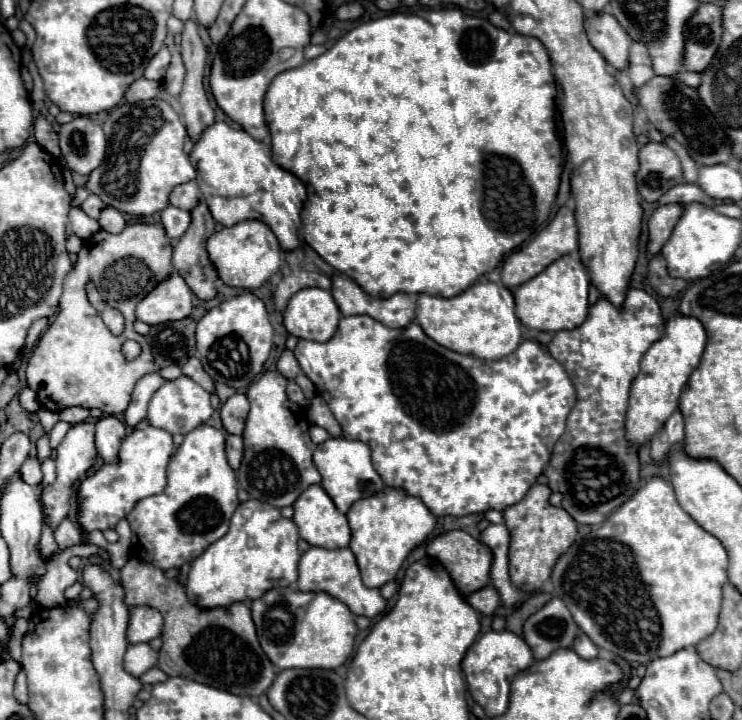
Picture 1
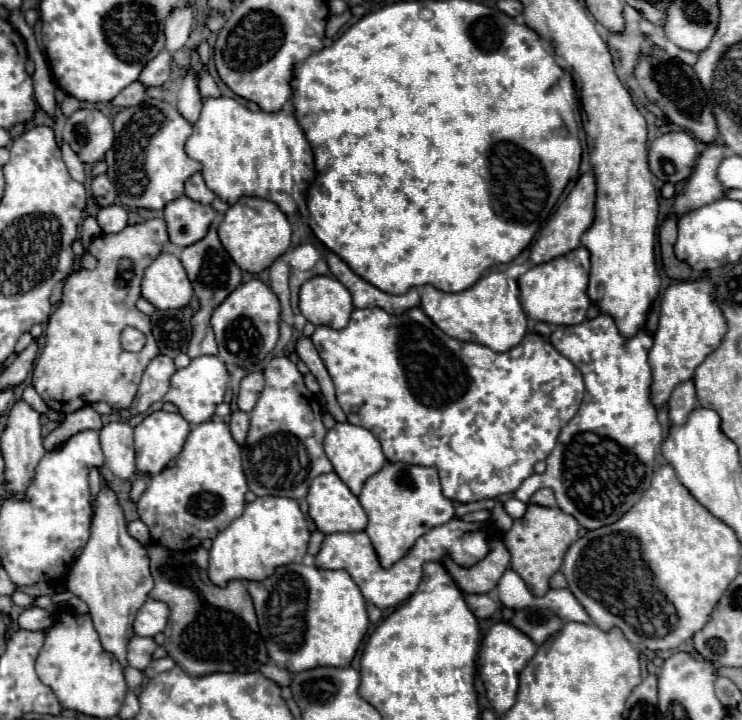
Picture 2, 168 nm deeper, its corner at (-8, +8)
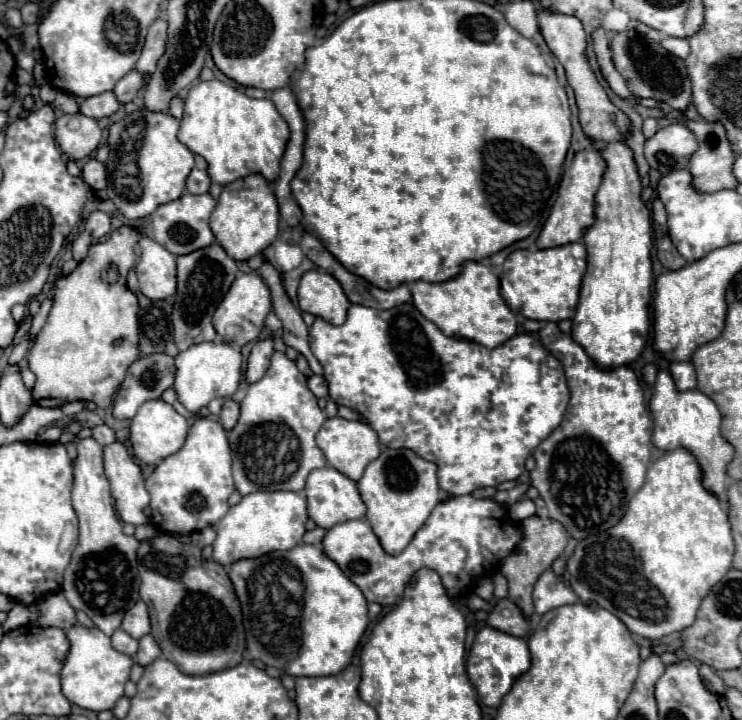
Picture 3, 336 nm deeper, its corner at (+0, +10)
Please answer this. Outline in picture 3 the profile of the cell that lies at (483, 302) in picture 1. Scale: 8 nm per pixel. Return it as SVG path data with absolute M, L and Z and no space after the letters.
M466 261L460 273L442 283L414 281L410 283L412 301L416 309L448 337L468 339L480 343L488 349L508 341L518 327L516 315L508 309L500 295L500 273L492 265L482 265L476 261Z

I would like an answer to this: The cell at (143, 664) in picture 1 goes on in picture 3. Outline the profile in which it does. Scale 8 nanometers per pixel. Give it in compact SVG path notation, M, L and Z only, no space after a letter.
M116 629L112 635L112 647L120 653L128 653L134 657L138 651L138 641L134 637L130 637L128 633L124 633L124 629Z

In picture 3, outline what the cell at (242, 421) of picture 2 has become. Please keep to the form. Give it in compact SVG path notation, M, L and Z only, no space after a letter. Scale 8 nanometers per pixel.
M226 399L222 405L222 413L220 413L220 421L224 425L224 429L232 429L232 425L236 425L240 417L240 405L234 399Z

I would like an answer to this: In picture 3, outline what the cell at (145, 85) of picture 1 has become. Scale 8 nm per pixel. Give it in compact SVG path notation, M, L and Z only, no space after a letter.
M100 93L94 97L84 99L84 103L80 105L80 113L92 119L100 119L100 117L110 117L112 113L116 113L120 107L120 103L116 101L114 93Z

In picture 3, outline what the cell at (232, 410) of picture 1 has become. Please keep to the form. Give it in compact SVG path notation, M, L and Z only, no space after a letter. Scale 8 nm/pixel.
M266 337L266 339L258 339L250 359L248 359L248 369L246 369L246 381L260 381L260 377L266 373L268 369L268 361L274 353L274 337Z

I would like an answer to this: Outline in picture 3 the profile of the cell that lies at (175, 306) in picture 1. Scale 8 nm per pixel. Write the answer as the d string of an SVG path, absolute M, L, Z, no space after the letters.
M140 237L140 261L136 265L138 287L150 299L166 299L176 293L176 257L150 237Z

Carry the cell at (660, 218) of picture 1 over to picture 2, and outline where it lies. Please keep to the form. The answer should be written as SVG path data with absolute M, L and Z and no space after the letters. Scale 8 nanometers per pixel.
M706 147L696 163L696 171L686 181L682 191L674 197L674 209L668 217L680 217L702 205L708 205L724 195L724 187L716 177L716 169L722 161L720 147Z

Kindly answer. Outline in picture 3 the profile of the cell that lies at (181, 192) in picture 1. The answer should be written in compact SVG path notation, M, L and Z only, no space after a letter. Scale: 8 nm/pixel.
M196 155L196 165L188 177L188 185L186 185L186 191L188 193L194 193L194 195L200 195L200 193L208 193L208 187L210 187L210 175L208 175L208 165L206 165L206 159Z

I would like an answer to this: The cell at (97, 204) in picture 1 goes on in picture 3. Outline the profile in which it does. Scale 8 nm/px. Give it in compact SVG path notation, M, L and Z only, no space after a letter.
M88 159L88 163L82 167L82 177L94 191L106 189L106 167L98 159Z

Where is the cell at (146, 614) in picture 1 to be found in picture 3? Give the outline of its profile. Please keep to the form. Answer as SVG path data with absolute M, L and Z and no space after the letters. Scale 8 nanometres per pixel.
M138 601L132 609L126 611L122 619L122 629L134 639L140 639L150 633L150 617L148 617L148 607L144 601Z

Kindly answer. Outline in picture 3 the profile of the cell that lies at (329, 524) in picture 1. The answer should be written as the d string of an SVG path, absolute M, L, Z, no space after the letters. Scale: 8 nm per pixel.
M334 467L314 469L308 475L304 493L306 493L306 499L308 499L308 515L318 527L330 529L334 525L350 521L350 519L364 519L364 515L366 515L366 505L362 501L360 493L358 493L356 481L352 481L344 473L336 471Z

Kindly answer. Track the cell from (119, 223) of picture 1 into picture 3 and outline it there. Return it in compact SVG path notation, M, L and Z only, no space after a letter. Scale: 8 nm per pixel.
M94 211L90 213L90 217L84 223L84 231L90 233L96 241L106 237L110 233L110 215L102 213L102 211Z

